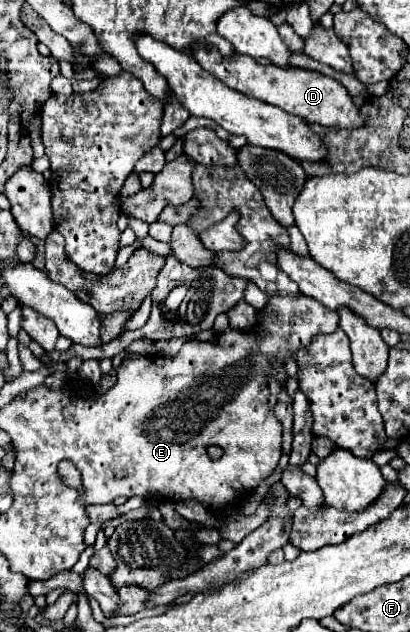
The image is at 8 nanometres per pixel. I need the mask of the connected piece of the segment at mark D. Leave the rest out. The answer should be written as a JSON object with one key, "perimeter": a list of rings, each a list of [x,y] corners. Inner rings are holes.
{"perimeter":[[[199,45],[193,51],[193,57],[205,71],[213,73],[227,87],[241,91],[247,97],[261,99],[269,105],[275,105],[291,115],[299,115],[309,123],[317,123],[321,127],[331,127],[331,129],[357,129],[365,125],[365,119],[361,117],[359,107],[353,103],[347,89],[333,77],[325,77],[321,73],[299,69],[299,67],[277,69],[275,65],[259,65],[245,55],[237,55],[233,57],[233,61],[221,61],[223,57],[217,53],[217,49],[205,49],[203,45]]]}

